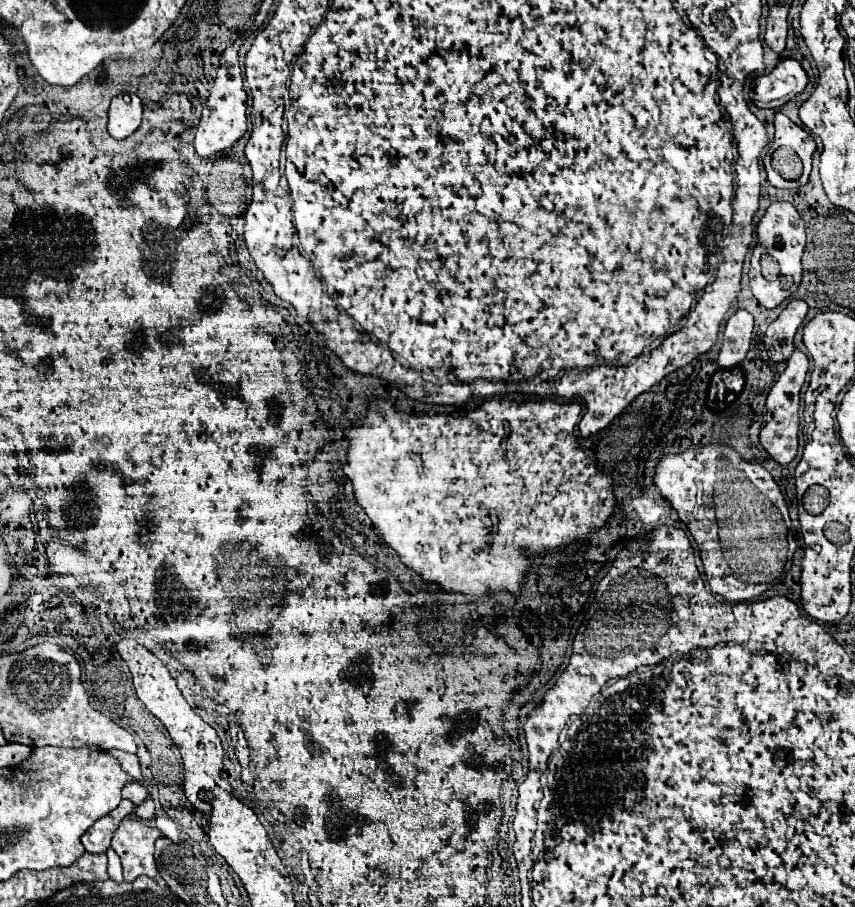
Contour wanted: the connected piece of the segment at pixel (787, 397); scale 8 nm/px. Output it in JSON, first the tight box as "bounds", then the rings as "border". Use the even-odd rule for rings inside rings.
{"bounds":[760,350,808,464],"border":[[[794,350],[790,360],[786,362],[786,370],[780,374],[776,384],[772,386],[764,412],[762,412],[762,430],[760,430],[760,444],[770,454],[772,460],[778,464],[790,464],[798,452],[798,406],[800,406],[800,388],[804,386],[806,372],[808,372],[808,358],[804,352]]]}

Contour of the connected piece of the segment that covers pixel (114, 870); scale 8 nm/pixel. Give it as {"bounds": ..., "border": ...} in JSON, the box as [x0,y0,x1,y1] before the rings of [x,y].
{"bounds":[106,848,122,882],"border":[[[108,848],[106,856],[108,856],[108,874],[110,874],[110,878],[116,880],[116,882],[122,882],[122,866],[120,866],[118,854],[112,848]]]}

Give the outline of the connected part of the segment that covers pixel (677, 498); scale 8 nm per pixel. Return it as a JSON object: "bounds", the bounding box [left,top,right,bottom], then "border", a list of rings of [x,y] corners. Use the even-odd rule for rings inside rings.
{"bounds":[654,446,791,602],"border":[[[700,446],[678,456],[672,454],[662,458],[656,468],[654,484],[678,512],[680,520],[688,526],[690,534],[700,546],[698,550],[704,564],[704,574],[714,594],[730,602],[744,602],[758,596],[758,586],[750,584],[772,582],[784,574],[791,519],[778,484],[762,464],[748,464],[726,446]]]}

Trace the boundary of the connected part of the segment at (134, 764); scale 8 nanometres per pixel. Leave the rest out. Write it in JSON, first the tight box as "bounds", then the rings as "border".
{"bounds":[108,750,142,782],"border":[[[110,750],[108,754],[112,754],[114,758],[118,758],[120,766],[126,768],[126,772],[130,772],[132,778],[136,778],[138,782],[142,782],[140,764],[138,764],[138,756],[136,756],[136,754],[128,754],[128,752],[122,752],[122,750]]]}

